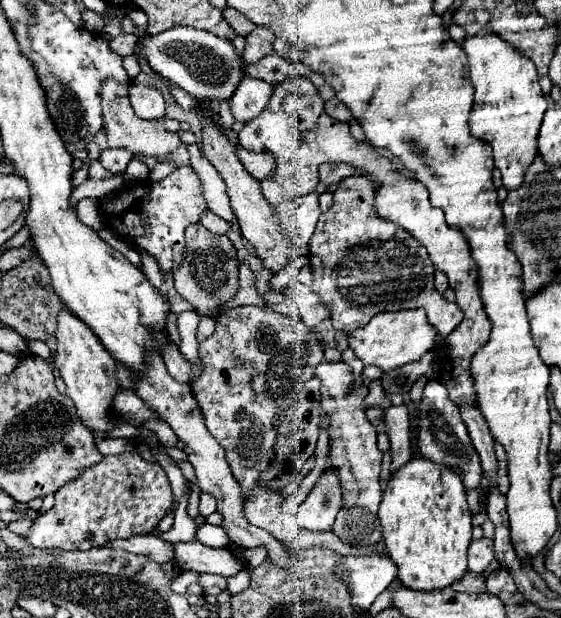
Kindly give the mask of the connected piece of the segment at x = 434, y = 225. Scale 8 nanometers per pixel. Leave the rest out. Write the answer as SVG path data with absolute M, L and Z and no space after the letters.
M300 75L298 77L286 77L282 83L274 85L274 93L270 97L270 103L266 105L266 109L256 119L244 123L242 131L238 133L238 139L240 139L240 145L244 149L248 149L248 151L254 151L254 153L268 151L268 153L272 153L272 157L276 159L276 167L272 171L272 179L278 185L282 185L288 193L294 193L294 195L312 193L316 189L316 185L318 185L318 165L320 163L344 163L344 165L350 165L356 171L362 171L362 175L376 185L374 187L374 211L376 211L376 215L386 219L386 221L390 221L390 223L396 223L396 225L404 227L418 243L422 243L428 249L428 255L430 255L434 267L448 275L450 289L454 289L454 293L456 293L456 303L464 311L464 321L458 325L458 329L454 329L450 333L450 337L444 339L444 345L448 341L450 359L446 361L446 353L444 353L444 359L442 359L442 365L440 365L440 369L442 369L440 371L440 381L446 385L452 401L460 403L462 399L468 399L468 401L476 403L476 393L472 389L472 381L470 381L470 373L468 373L468 359L472 357L472 353L476 349L480 349L480 343L484 343L488 339L490 321L488 321L488 317L484 313L484 305L480 305L480 295L476 293L476 263L470 257L468 241L464 239L464 235L458 229L448 227L448 223L444 221L442 209L436 209L436 207L430 205L426 187L420 181L416 181L416 179L404 177L396 169L396 165L388 157L382 157L370 143L356 141L352 137L352 133L350 133L348 123L342 123L342 121L332 119L330 115L326 115L324 101L320 99L318 89L312 85L310 79L300 77Z

